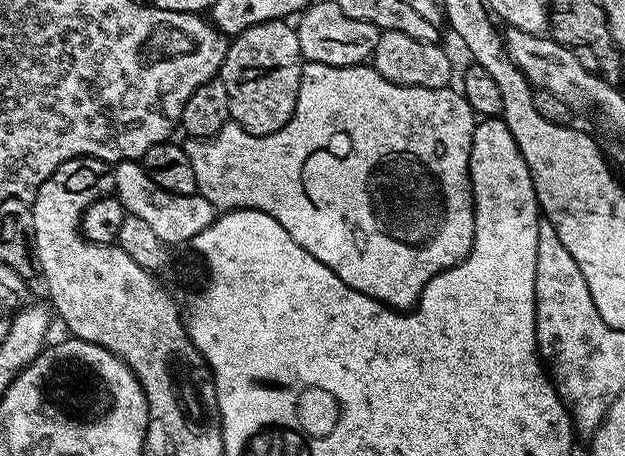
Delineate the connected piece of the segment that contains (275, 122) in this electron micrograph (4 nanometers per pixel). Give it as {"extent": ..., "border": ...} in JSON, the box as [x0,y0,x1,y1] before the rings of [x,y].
{"extent":[220,19,303,135],"border":[[[285,19],[257,23],[233,36],[220,72],[228,89],[231,120],[250,135],[271,135],[281,129],[296,109],[303,62],[298,32]]]}

